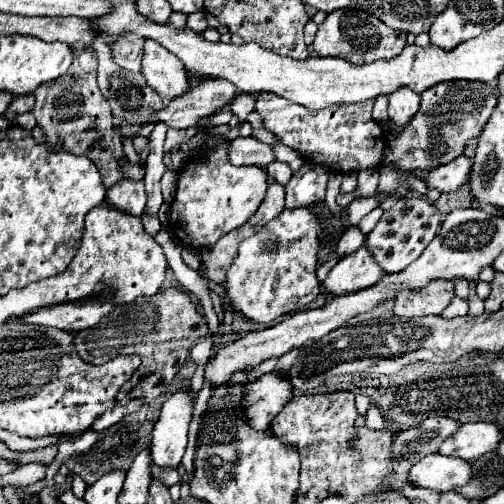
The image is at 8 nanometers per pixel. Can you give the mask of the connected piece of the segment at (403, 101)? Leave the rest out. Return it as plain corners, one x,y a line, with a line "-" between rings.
405,86
395,90
395,94
391,94
389,98
389,118
397,126
405,128
409,120
415,116
415,112
419,110
419,102
421,98
413,90
407,90

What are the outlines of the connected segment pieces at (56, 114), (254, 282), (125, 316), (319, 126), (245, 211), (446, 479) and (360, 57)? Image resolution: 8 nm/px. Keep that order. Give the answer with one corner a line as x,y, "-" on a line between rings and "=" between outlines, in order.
73,48
73,64
69,66
69,70
57,80
39,86
33,96
35,96
33,116
37,118
37,124
43,128
47,144
53,150
61,150
61,144
77,144
77,154
97,162
97,168
107,188
123,178
119,168
121,164
127,162
127,158
123,152
123,142
119,134
115,134
115,128
111,126
113,122
111,108
97,86
95,50
=
285,208
263,230
239,244
223,282
223,310
235,310
255,324
269,324
283,314
301,310
297,306
311,304
321,292
321,283
315,274
317,252
327,236
327,228
321,226
321,218
311,208
=
167,288
155,294
155,298
137,298
131,304
117,306
105,318
101,318
99,324
77,332
73,344
83,362
93,366
101,366
121,354
141,356
139,370
131,376
127,386
119,390
117,396
117,404
125,406
129,400
135,400
135,396
143,402
151,402
161,396
183,366
193,344
205,334
205,318
191,306
189,294
185,294
181,288
=
259,94
255,110
261,114
263,128
275,134
279,142
297,150
307,162
325,164
331,172
351,174
377,168
383,160
385,136
381,126
373,122
371,108
373,102
357,102
351,106
331,106
315,112
275,94
=
219,142
217,144
217,150
211,152
205,160
189,160
187,166
181,170
179,174
179,182
177,182
177,192
175,192
175,198
173,198
173,204
171,204
171,230
173,234
181,240
181,244
185,248
193,248
195,252
207,248
207,246
213,246
223,234
239,228
241,224
245,224
253,214
255,210
259,208
259,204
263,202
265,198
265,190
267,190
267,174
263,168
257,168
257,166
231,166
227,162
227,144
229,142
=
429,454
409,468
407,480
415,488
449,492
467,484
471,478
471,464
459,458
=
335,10
327,14
327,20
319,26
319,32
313,42
313,50
319,56
335,56
349,60
353,64
373,62
373,60
391,60
401,54
407,46
407,34
399,34
393,28
385,26
379,18
363,10

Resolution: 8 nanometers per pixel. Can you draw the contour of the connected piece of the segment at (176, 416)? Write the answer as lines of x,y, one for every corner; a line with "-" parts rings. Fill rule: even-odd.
181,390
163,404
161,418
153,430
151,458
161,468
177,468
187,448
187,430
193,414
193,394

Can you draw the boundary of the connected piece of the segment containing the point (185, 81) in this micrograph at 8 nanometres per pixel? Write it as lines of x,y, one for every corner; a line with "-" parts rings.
155,40
145,42
143,68
141,68
147,84
163,98
173,100
191,90
191,78
185,70
183,62
175,58
167,48
159,46

